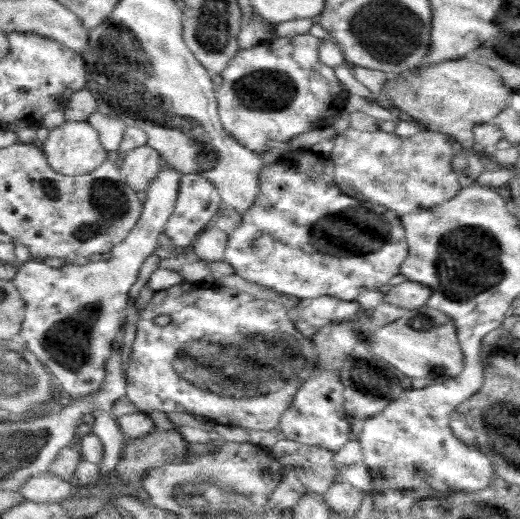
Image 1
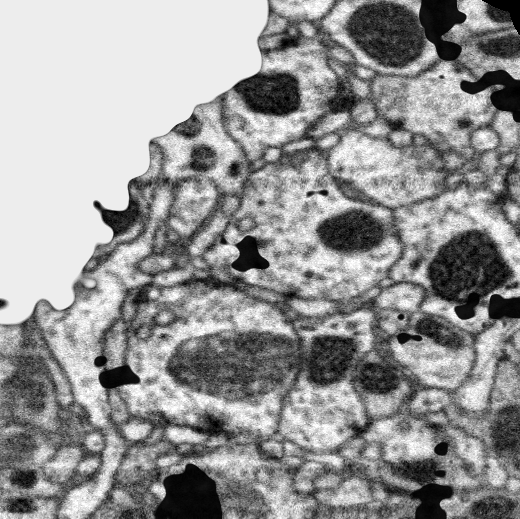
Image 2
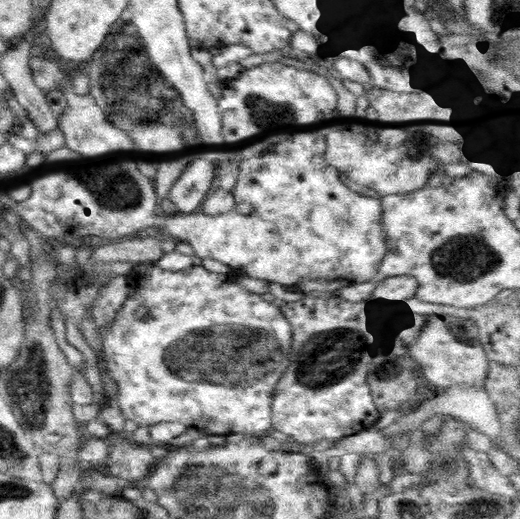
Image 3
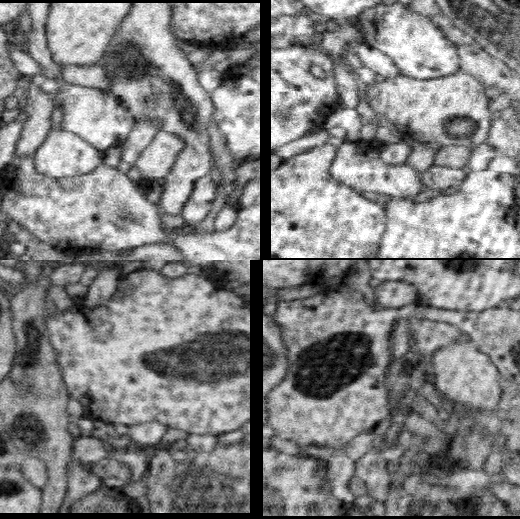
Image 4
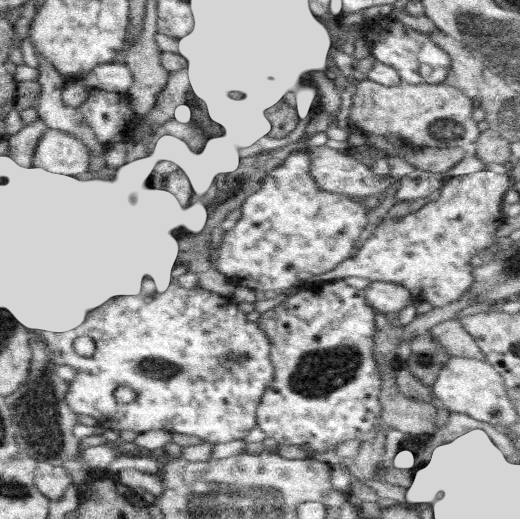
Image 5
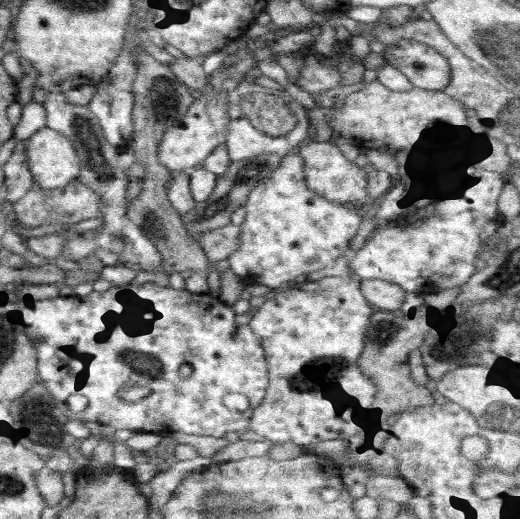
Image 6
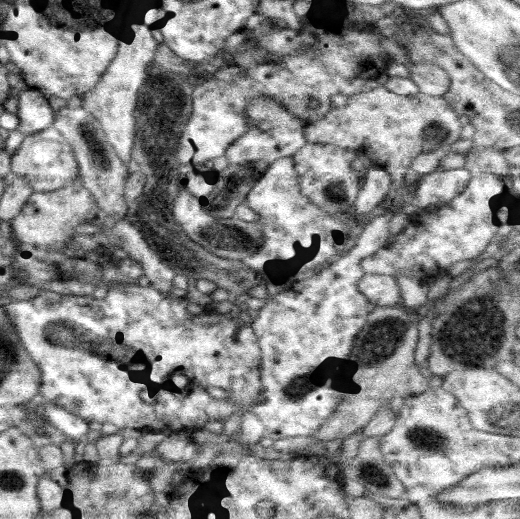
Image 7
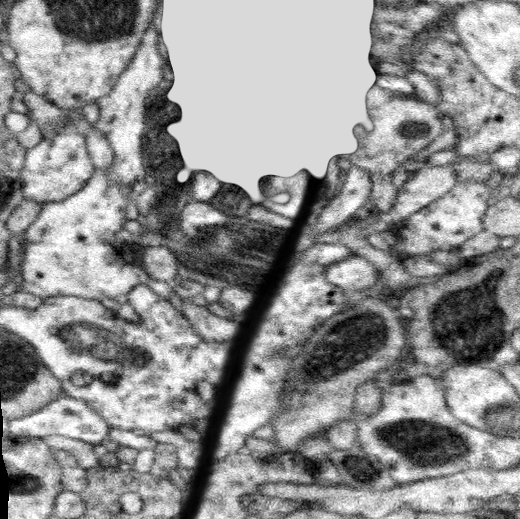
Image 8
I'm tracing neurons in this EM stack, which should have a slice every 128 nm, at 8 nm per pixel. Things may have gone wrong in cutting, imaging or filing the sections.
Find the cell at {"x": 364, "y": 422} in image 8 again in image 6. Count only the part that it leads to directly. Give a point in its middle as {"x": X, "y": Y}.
{"x": 427, "y": 441}

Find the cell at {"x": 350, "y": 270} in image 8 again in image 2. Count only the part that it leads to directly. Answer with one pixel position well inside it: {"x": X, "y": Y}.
{"x": 405, "y": 297}

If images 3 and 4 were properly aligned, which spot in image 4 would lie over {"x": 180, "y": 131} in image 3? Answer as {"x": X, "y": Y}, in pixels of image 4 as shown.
{"x": 178, "y": 117}

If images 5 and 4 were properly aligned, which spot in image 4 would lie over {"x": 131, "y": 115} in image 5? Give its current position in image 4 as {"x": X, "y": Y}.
{"x": 131, "y": 118}

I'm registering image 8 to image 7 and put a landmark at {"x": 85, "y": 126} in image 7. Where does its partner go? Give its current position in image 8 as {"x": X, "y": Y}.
{"x": 98, "y": 130}

